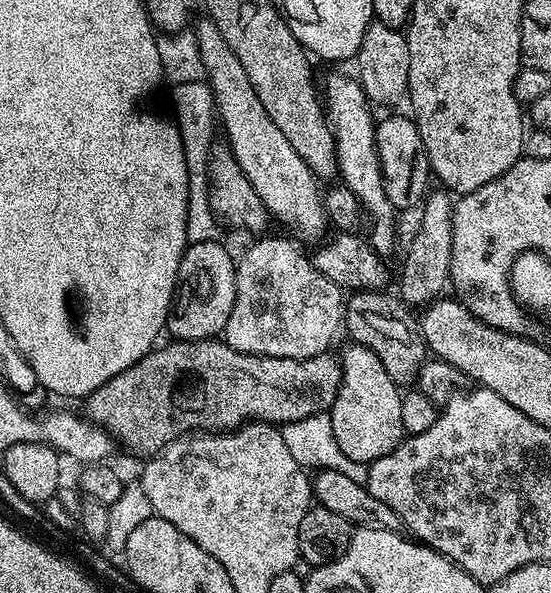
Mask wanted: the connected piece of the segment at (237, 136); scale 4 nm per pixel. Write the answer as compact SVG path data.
M201 16L197 26L195 22L195 33L199 52L203 55L205 76L217 105L223 138L225 134L224 141L235 156L243 176L247 176L251 188L255 188L270 215L276 221L278 218L283 225L290 226L294 230L292 233L302 243L316 243L324 239L329 217L325 214L325 199L313 171L299 156L299 152L287 144L287 136L275 128L275 120L267 116L267 108L263 108L259 96L255 96L255 88L251 88L251 80L247 80L247 71L243 69L243 64L239 64L239 56L235 56L235 52L231 52L231 44L223 40L223 32L219 32L219 28L215 28L207 16Z

